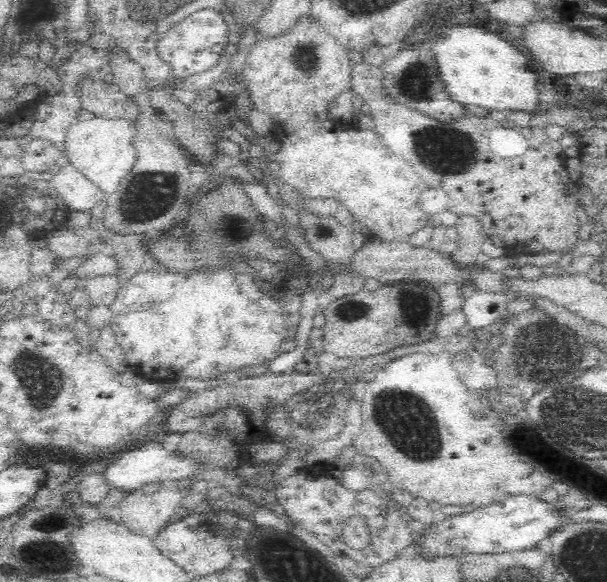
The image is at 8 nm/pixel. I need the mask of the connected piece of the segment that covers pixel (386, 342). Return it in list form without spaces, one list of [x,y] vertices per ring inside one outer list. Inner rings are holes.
[[[396,282],[386,285],[380,285],[378,291],[384,294],[382,297],[374,291],[362,289],[356,295],[344,295],[336,299],[324,308],[321,316],[324,323],[324,341],[332,345],[332,351],[338,355],[339,360],[348,359],[349,357],[366,357],[368,355],[378,355],[386,353],[390,349],[401,350],[403,347],[412,344],[428,343],[436,337],[438,321],[444,317],[441,315],[442,298],[440,298],[439,288],[428,286],[424,282]]]

